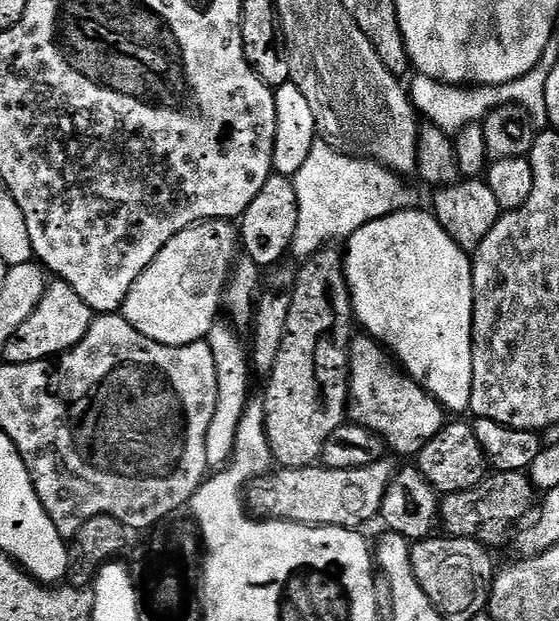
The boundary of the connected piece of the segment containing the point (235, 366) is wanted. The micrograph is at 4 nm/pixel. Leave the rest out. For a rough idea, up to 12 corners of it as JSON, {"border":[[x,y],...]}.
{"border":[[209,331],[217,371],[207,462],[233,459],[249,403],[250,367],[236,331]]}

